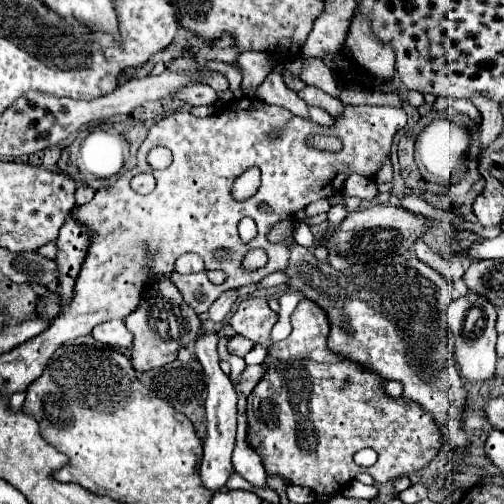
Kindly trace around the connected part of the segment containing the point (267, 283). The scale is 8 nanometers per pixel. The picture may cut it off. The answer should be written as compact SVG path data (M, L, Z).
M275 272L267 275L258 284L262 288L268 288L279 284L286 284L287 281L288 281L288 278L286 277L286 275L284 275L283 272Z

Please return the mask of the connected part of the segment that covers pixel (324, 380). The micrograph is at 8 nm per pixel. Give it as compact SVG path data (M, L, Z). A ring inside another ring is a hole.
M302 299L296 305L290 321L290 337L272 347L268 359L264 361L268 371L256 389L248 395L248 445L260 455L264 471L268 475L280 475L288 485L308 487L316 497L320 497L340 493L360 473L368 473L376 483L384 483L426 467L438 453L442 439L438 425L430 421L422 407L416 407L404 397L388 397L384 393L386 381L382 381L382 377L378 379L378 375L340 355L334 355L326 345L326 315L316 303ZM364 447L374 447L378 453L378 461L372 467L360 467L354 463L354 453Z

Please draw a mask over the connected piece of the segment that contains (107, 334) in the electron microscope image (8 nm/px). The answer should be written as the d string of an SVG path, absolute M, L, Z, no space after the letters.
M112 319L112 321L106 321L106 323L100 323L94 327L92 331L94 339L104 343L104 345L110 345L110 347L132 347L132 341L134 341L134 335L126 329L124 321L122 319Z

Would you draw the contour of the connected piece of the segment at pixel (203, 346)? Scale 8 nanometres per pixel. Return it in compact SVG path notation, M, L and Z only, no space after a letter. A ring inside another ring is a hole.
M204 333L194 343L194 353L198 361L202 363L206 377L208 377L208 397L206 397L206 439L204 439L204 459L200 467L200 479L202 485L210 491L218 491L226 485L230 473L232 473L232 449L236 441L236 401L238 395L228 379L228 375L220 369L220 359L216 353L218 335L216 333Z

